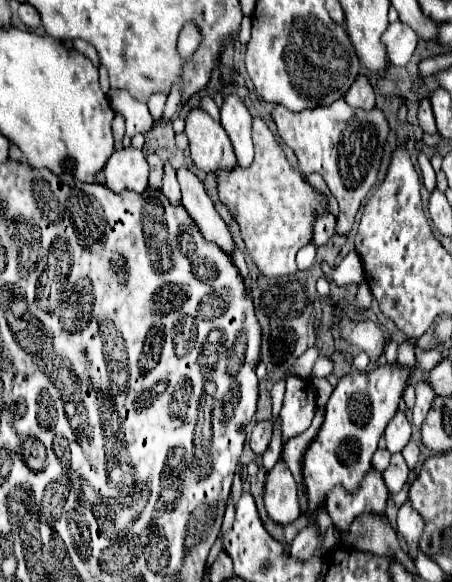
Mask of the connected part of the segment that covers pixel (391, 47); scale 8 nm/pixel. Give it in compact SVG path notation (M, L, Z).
M401 20L391 22L383 32L383 42L387 44L389 62L395 66L405 66L417 46L417 34Z

